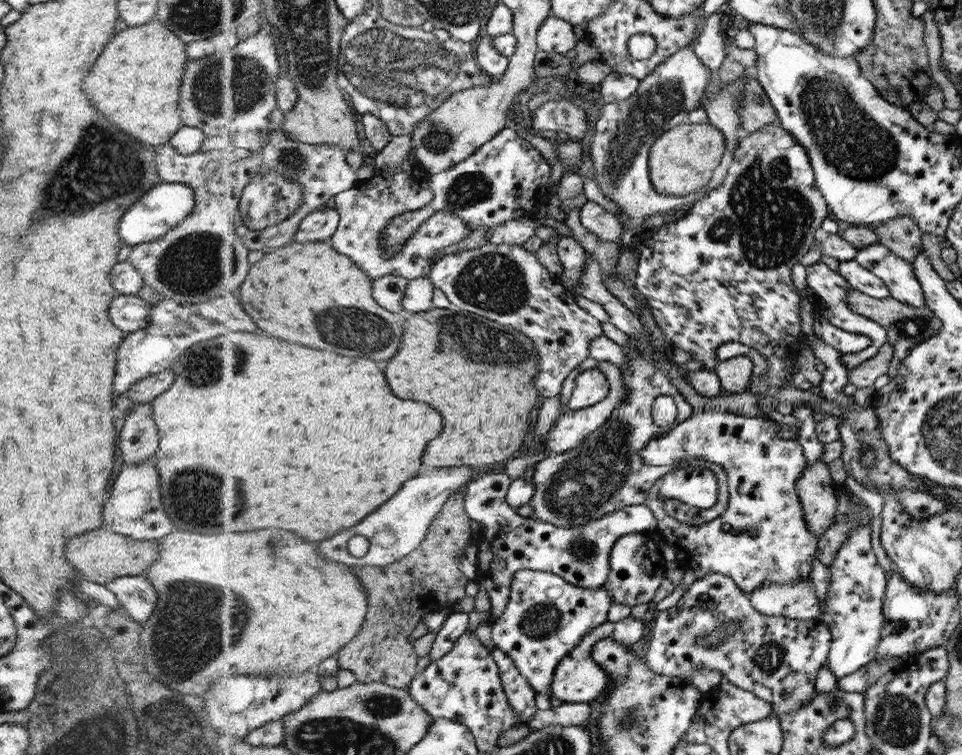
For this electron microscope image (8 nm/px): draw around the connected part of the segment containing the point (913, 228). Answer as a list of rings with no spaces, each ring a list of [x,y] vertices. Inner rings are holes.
[[[898,216],[880,224],[874,230],[879,242],[887,246],[896,256],[913,264],[915,256],[922,248],[923,232],[912,216]]]

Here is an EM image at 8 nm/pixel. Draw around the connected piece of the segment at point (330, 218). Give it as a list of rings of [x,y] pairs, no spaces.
[[[322,208],[313,213],[302,222],[295,240],[302,243],[331,241],[341,223],[340,211],[337,208]]]

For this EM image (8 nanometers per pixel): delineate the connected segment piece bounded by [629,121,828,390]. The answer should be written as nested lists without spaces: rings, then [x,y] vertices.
[[[779,121],[771,122],[770,124],[762,127],[762,130],[757,130],[756,132],[752,132],[750,136],[739,139],[738,147],[733,154],[732,163],[730,164],[726,177],[722,181],[721,185],[710,192],[710,194],[707,194],[704,198],[697,200],[692,206],[690,206],[688,212],[683,218],[680,218],[674,223],[663,225],[663,227],[661,227],[660,230],[658,230],[657,232],[652,233],[650,231],[642,230],[640,234],[634,238],[634,241],[629,246],[632,250],[640,254],[640,257],[638,257],[638,269],[636,271],[634,288],[636,288],[636,290],[638,290],[638,292],[640,292],[642,296],[644,296],[644,298],[647,298],[650,312],[652,312],[652,316],[654,316],[657,326],[662,330],[664,334],[666,334],[666,336],[668,336],[668,346],[678,345],[680,346],[680,348],[682,348],[682,350],[686,350],[686,352],[696,354],[696,358],[692,360],[697,360],[698,362],[704,363],[706,365],[706,368],[709,368],[712,371],[715,370],[715,366],[720,362],[720,360],[718,360],[716,356],[716,349],[718,348],[718,346],[720,346],[720,344],[728,341],[747,344],[748,346],[751,346],[752,348],[758,350],[760,354],[763,354],[768,361],[768,378],[771,388],[773,390],[777,388],[782,388],[782,383],[784,381],[789,381],[789,378],[791,377],[791,374],[789,374],[786,368],[786,359],[788,357],[796,357],[798,355],[798,352],[804,348],[804,340],[801,339],[803,332],[800,332],[801,302],[800,298],[798,298],[798,294],[794,292],[794,284],[792,284],[793,278],[790,278],[790,270],[793,270],[793,266],[797,265],[800,262],[800,258],[802,258],[802,256],[804,256],[804,254],[808,252],[808,248],[810,248],[810,246],[812,246],[812,242],[814,242],[814,232],[816,232],[816,230],[820,228],[820,222],[822,222],[822,220],[824,220],[824,218],[828,216],[828,210],[826,210],[826,202],[824,202],[825,198],[822,198],[822,195],[823,194],[817,186],[816,175],[814,174],[812,163],[809,161],[809,155],[806,154],[805,147],[802,146],[801,143],[798,143],[797,139],[794,138],[793,135],[790,134],[784,126],[781,126],[781,124],[779,124]]]

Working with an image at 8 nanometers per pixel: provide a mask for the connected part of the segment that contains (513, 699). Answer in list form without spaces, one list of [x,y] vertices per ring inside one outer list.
[[[495,646],[492,650],[492,655],[501,671],[504,690],[510,704],[519,714],[521,724],[528,725],[533,719],[534,713],[537,712],[535,705],[537,692],[533,690],[529,679],[517,669],[515,662],[510,658],[509,654]]]

